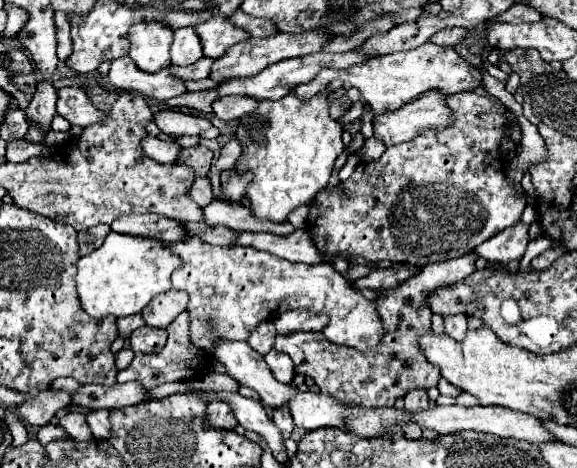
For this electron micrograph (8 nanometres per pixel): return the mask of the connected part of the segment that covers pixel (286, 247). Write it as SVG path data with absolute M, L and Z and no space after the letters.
M296 230L292 236L274 236L268 232L240 232L236 244L252 246L264 252L270 252L288 262L304 262L304 264L320 264L324 262L324 254L316 248L308 230Z

